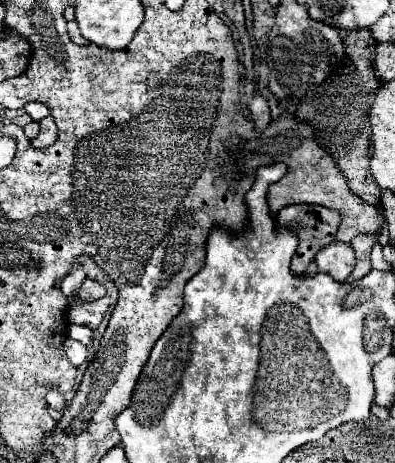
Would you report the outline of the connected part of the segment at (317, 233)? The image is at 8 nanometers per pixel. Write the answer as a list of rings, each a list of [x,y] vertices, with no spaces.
[[[288,205],[276,215],[276,227],[288,229],[298,237],[298,249],[292,257],[292,273],[304,275],[314,255],[336,239],[340,213],[322,205]]]

